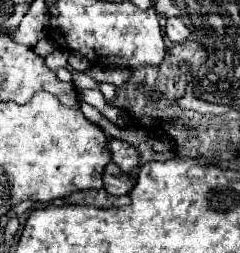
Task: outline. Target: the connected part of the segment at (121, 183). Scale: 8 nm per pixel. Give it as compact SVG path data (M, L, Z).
M108 164L104 168L104 174L102 174L102 180L104 180L104 190L112 196L122 196L122 194L128 194L130 188L132 188L132 180L116 166L116 164Z

